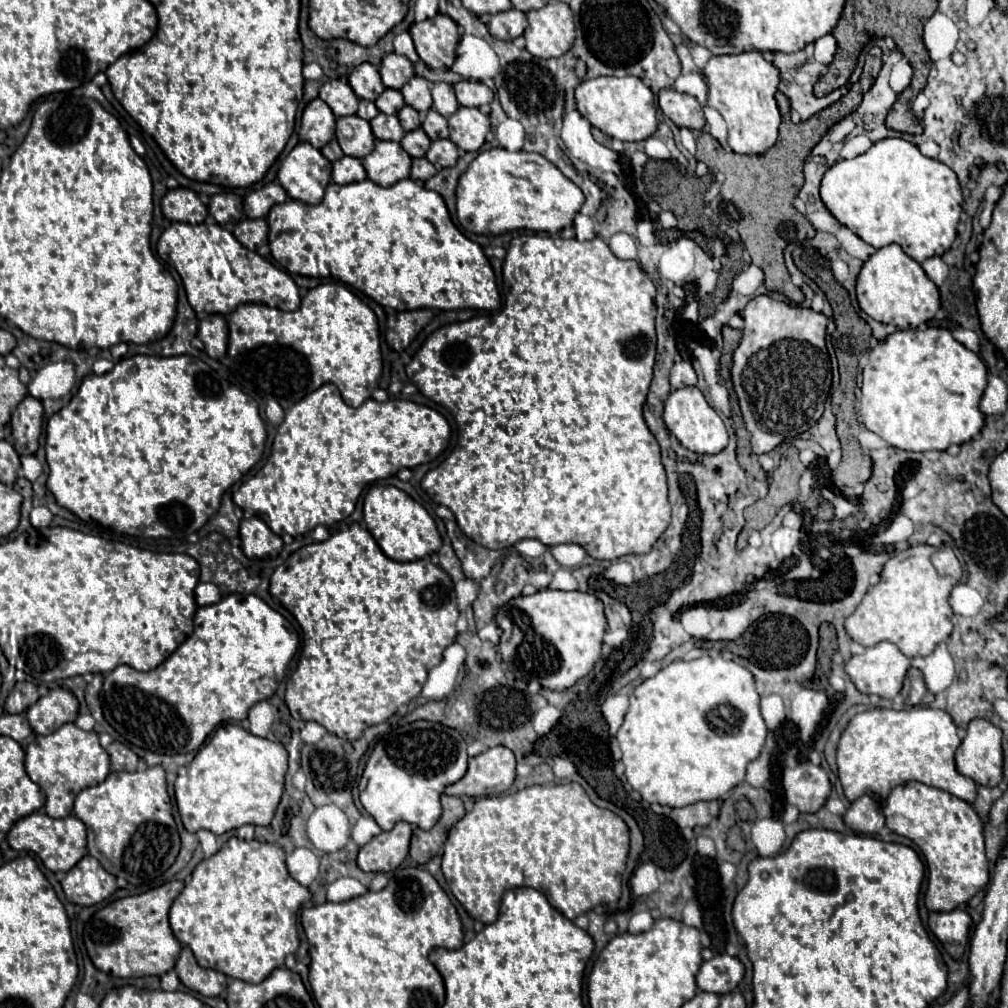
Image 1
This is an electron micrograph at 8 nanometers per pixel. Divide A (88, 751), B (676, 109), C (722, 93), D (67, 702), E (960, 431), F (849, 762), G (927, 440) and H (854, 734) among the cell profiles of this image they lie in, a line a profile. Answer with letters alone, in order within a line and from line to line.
A
B
C
D
E G
F H

